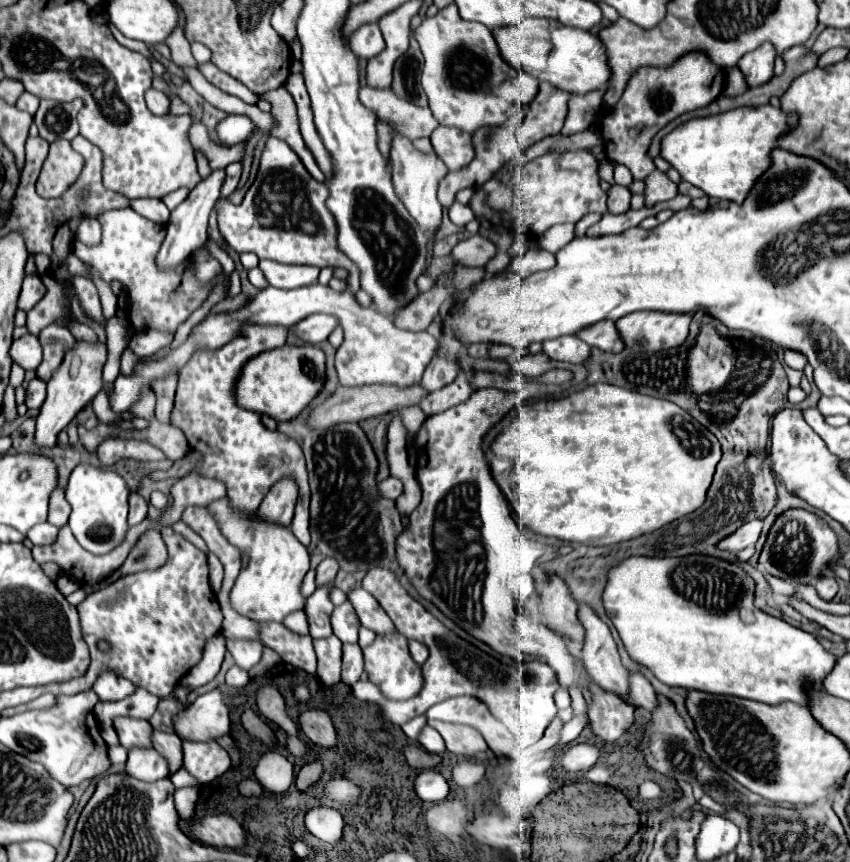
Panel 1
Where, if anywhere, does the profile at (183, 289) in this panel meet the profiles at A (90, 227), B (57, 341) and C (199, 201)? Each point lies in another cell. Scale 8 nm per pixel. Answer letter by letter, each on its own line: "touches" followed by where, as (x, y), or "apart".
A: touches (98, 243)
B: apart
C: touches (159, 250)

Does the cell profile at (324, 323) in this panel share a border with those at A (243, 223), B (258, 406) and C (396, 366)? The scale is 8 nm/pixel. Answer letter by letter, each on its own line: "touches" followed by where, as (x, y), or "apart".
A: apart
B: touches (308, 343)
C: touches (318, 313)

